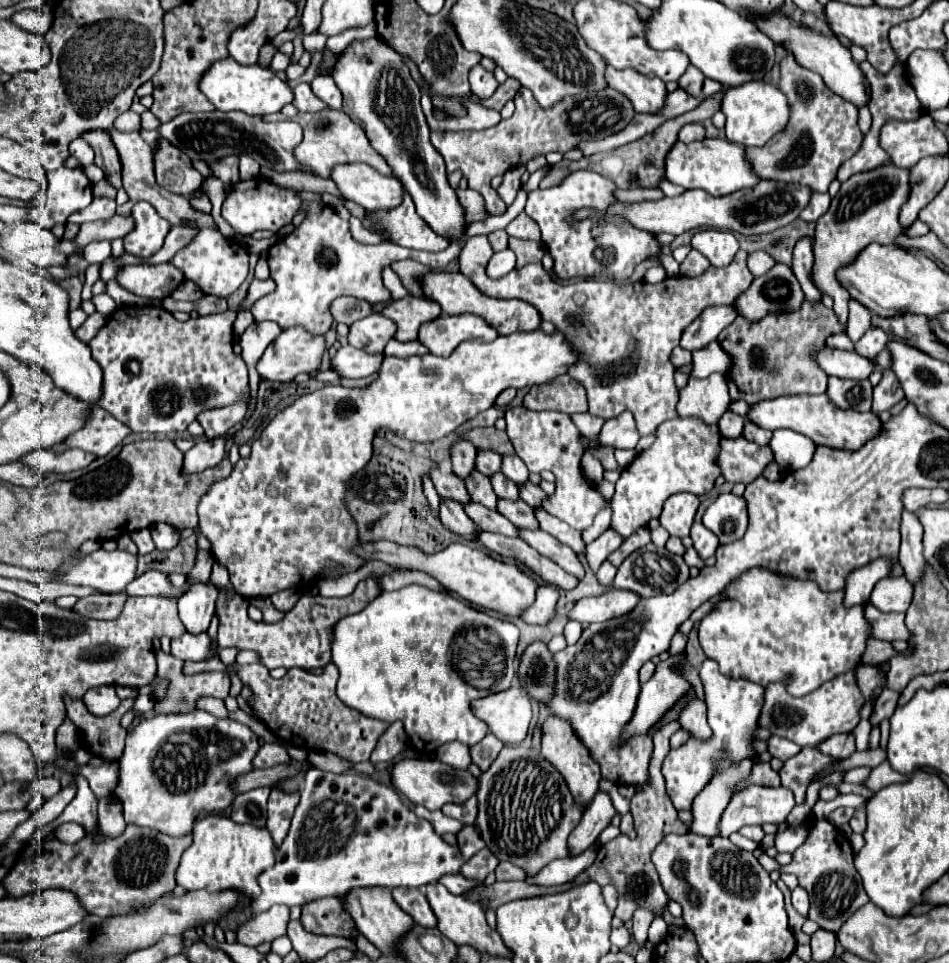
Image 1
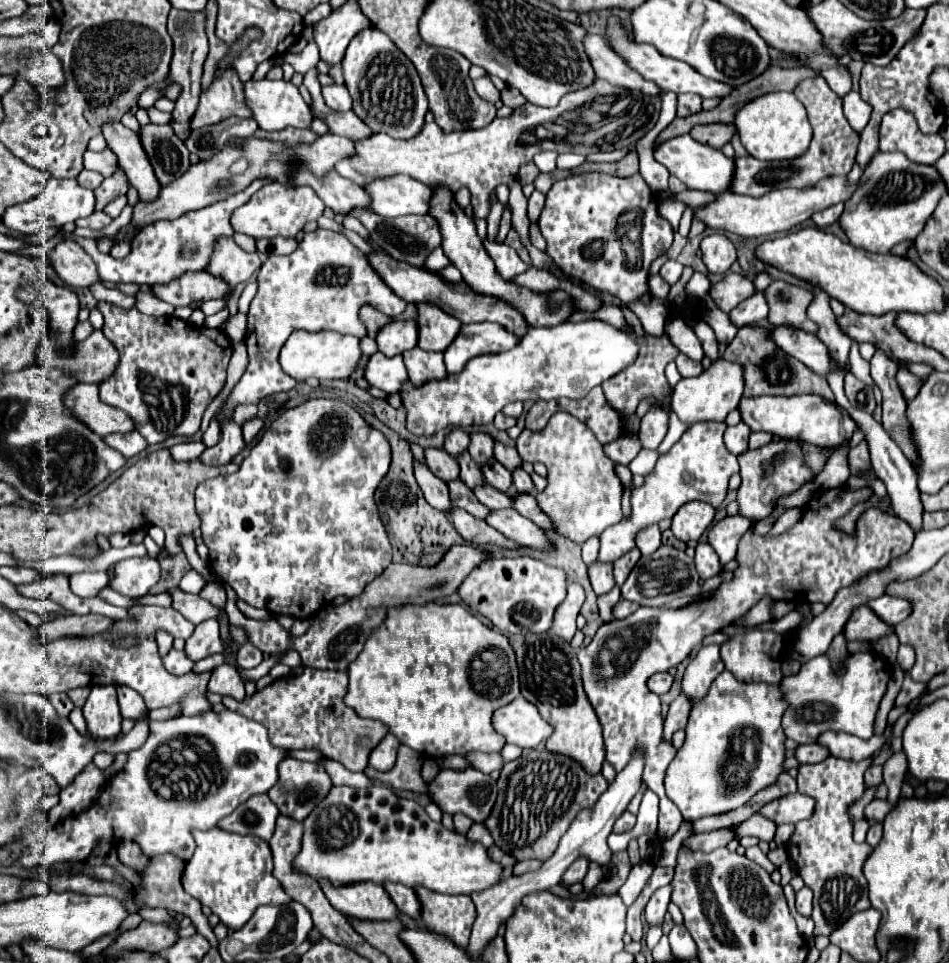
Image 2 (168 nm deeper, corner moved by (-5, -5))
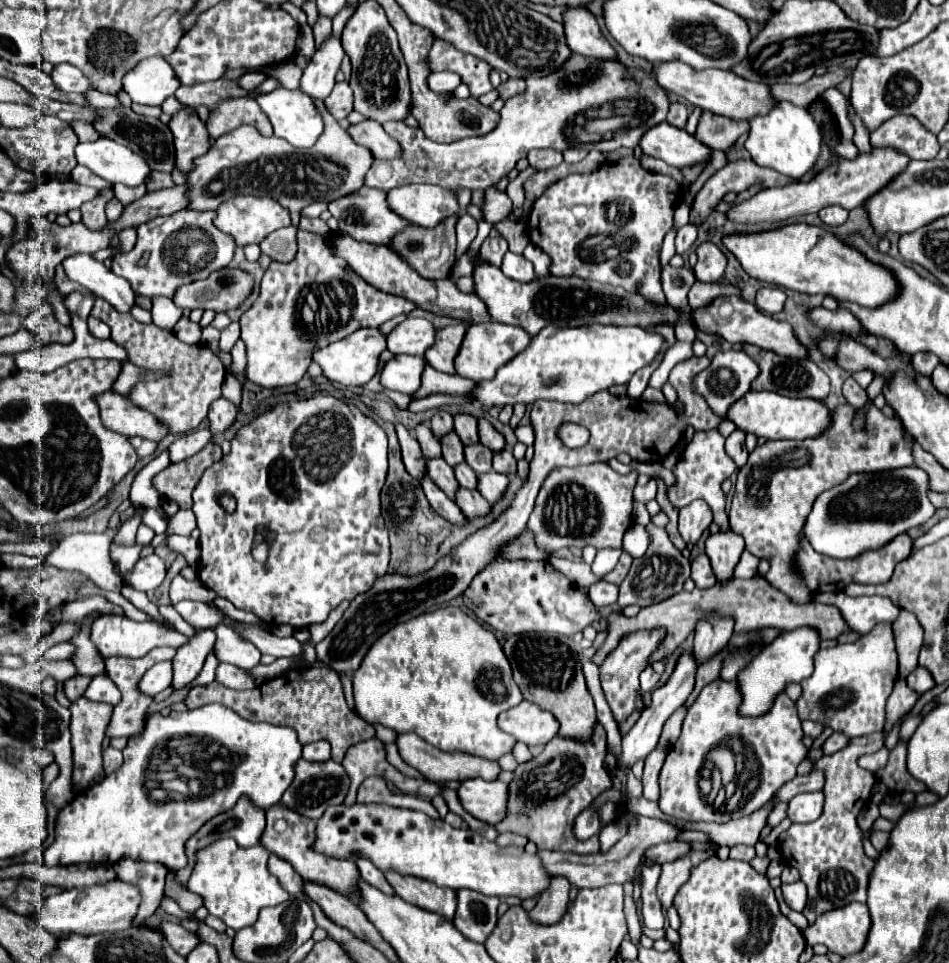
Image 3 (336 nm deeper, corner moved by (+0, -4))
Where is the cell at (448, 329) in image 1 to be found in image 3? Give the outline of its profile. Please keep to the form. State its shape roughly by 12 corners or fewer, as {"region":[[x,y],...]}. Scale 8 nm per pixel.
{"region":[[498,321],[470,325],[456,373],[492,379],[530,335]]}

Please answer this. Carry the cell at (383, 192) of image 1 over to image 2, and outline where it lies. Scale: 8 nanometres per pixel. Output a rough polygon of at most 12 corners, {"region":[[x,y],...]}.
{"region":[[409,176],[365,186],[381,216],[427,214],[433,190]]}

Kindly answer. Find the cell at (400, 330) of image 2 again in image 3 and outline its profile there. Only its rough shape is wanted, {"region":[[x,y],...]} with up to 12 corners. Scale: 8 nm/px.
{"region":[[408,317],[386,335],[394,355],[424,355],[430,321]]}

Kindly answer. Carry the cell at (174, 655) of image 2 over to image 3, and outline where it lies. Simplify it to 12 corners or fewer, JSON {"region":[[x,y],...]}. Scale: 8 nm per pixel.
{"region":[[160,661],[140,681],[154,697],[172,683],[172,661]]}

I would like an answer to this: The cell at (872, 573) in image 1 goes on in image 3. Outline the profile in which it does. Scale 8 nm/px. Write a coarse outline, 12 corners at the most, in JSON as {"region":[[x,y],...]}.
{"region":[[784,631],[738,675],[740,715],[764,715],[814,671],[820,635]]}

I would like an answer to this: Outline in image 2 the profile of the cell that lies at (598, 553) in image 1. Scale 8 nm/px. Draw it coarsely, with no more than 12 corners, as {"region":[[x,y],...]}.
{"region":[[593,564],[589,578],[597,596],[615,588],[613,564]]}

